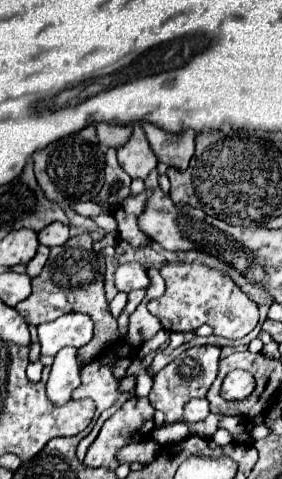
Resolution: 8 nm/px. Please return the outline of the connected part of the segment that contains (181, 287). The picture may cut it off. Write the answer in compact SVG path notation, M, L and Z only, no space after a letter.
M167 262L161 266L161 276L167 284L165 294L147 304L149 312L159 318L167 332L193 332L203 324L213 328L215 336L223 338L243 338L259 322L257 304L227 276L223 270L209 268L201 262Z

